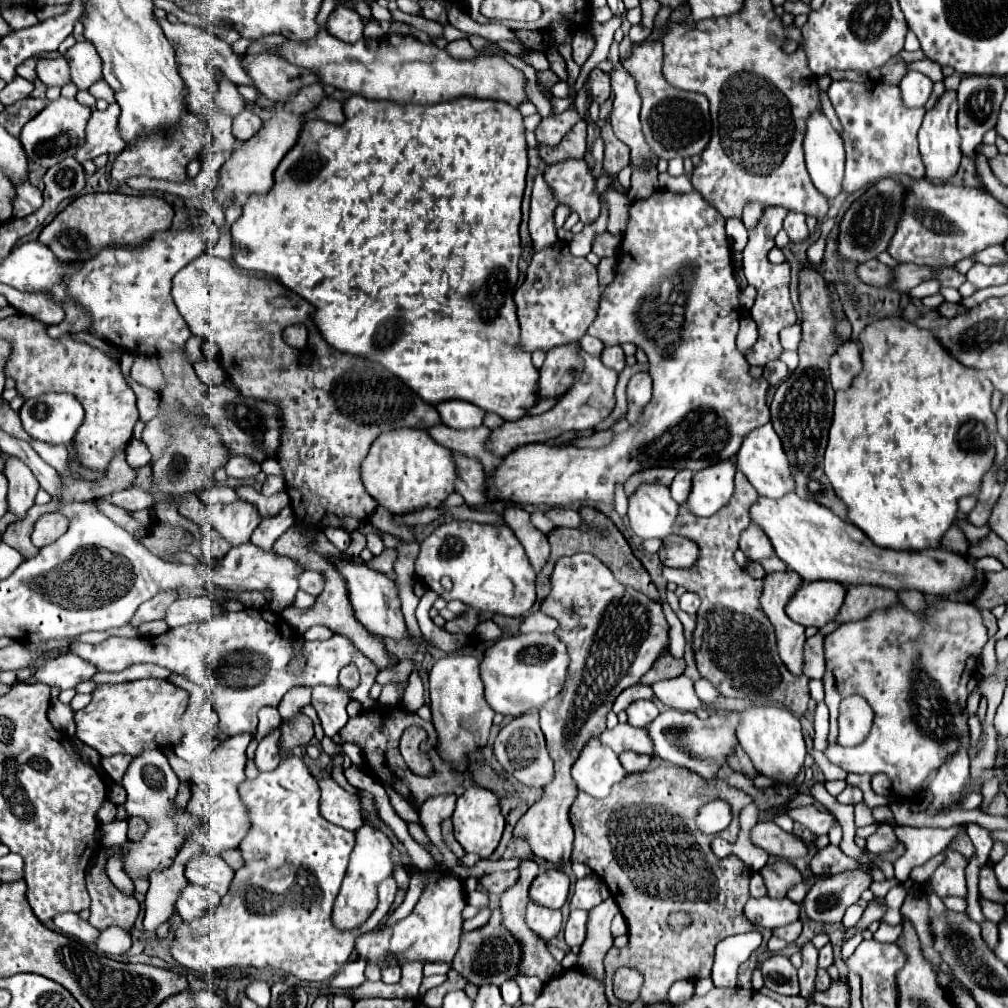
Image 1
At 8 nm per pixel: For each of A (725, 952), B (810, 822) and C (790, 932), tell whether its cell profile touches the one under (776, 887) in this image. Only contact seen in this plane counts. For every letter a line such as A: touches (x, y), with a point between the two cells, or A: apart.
A: apart
B: apart
C: apart

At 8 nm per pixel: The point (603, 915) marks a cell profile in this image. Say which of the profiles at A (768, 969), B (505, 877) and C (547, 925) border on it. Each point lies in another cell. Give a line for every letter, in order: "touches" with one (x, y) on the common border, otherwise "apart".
A: apart
B: apart
C: apart

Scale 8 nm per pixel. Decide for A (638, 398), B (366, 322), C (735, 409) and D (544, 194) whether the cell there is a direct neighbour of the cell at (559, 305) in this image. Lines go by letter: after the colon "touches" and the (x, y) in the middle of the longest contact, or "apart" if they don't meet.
A: apart
B: touches (518, 323)
C: touches (596, 312)
D: touches (546, 245)

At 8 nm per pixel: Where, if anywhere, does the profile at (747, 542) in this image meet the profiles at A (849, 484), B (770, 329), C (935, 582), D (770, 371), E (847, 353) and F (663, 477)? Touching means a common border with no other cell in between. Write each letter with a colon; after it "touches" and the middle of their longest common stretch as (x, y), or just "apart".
A: apart
B: apart
C: touches (766, 534)
D: apart
E: apart
F: apart

